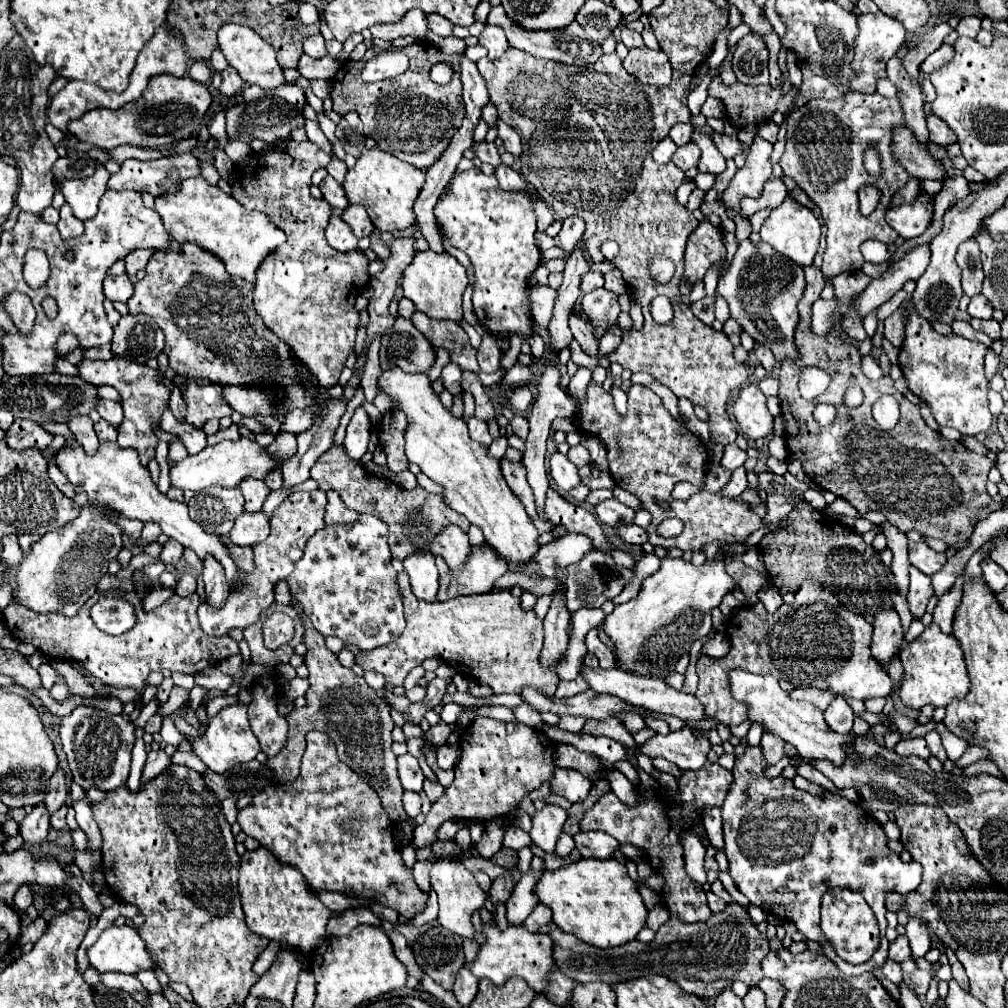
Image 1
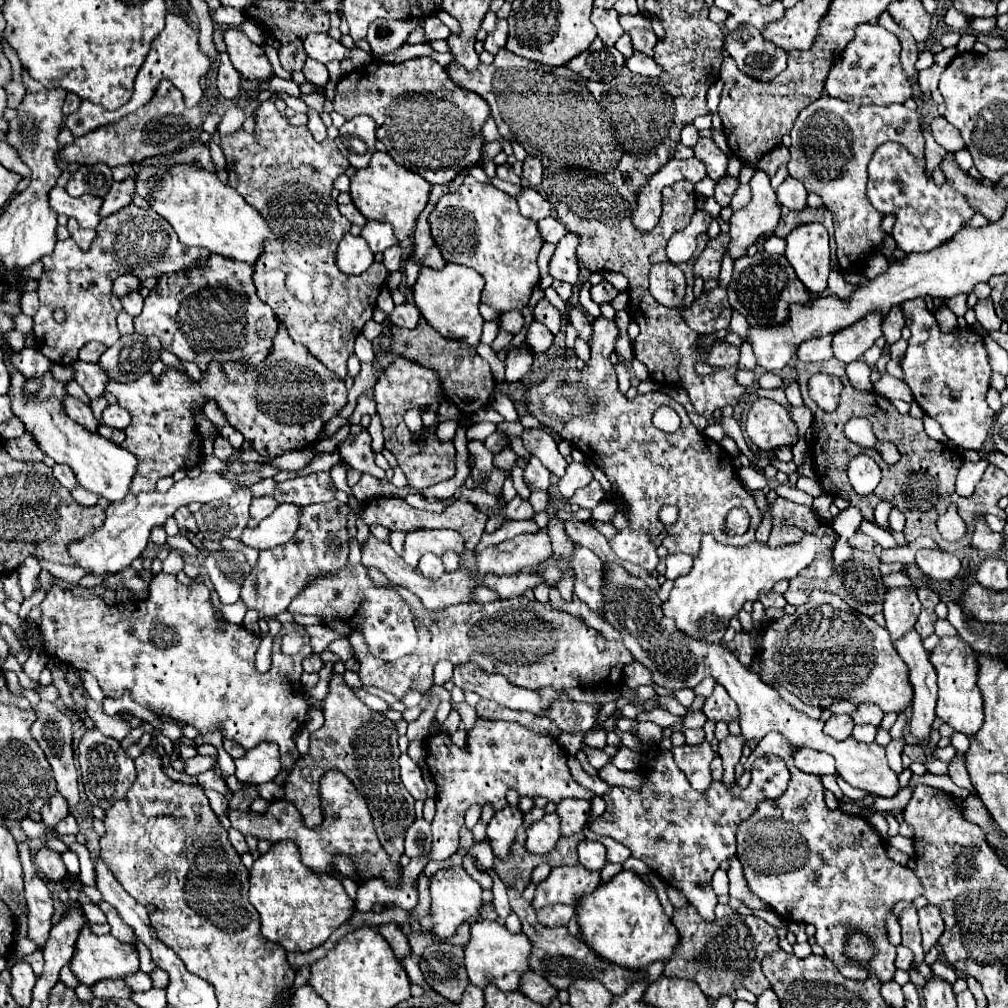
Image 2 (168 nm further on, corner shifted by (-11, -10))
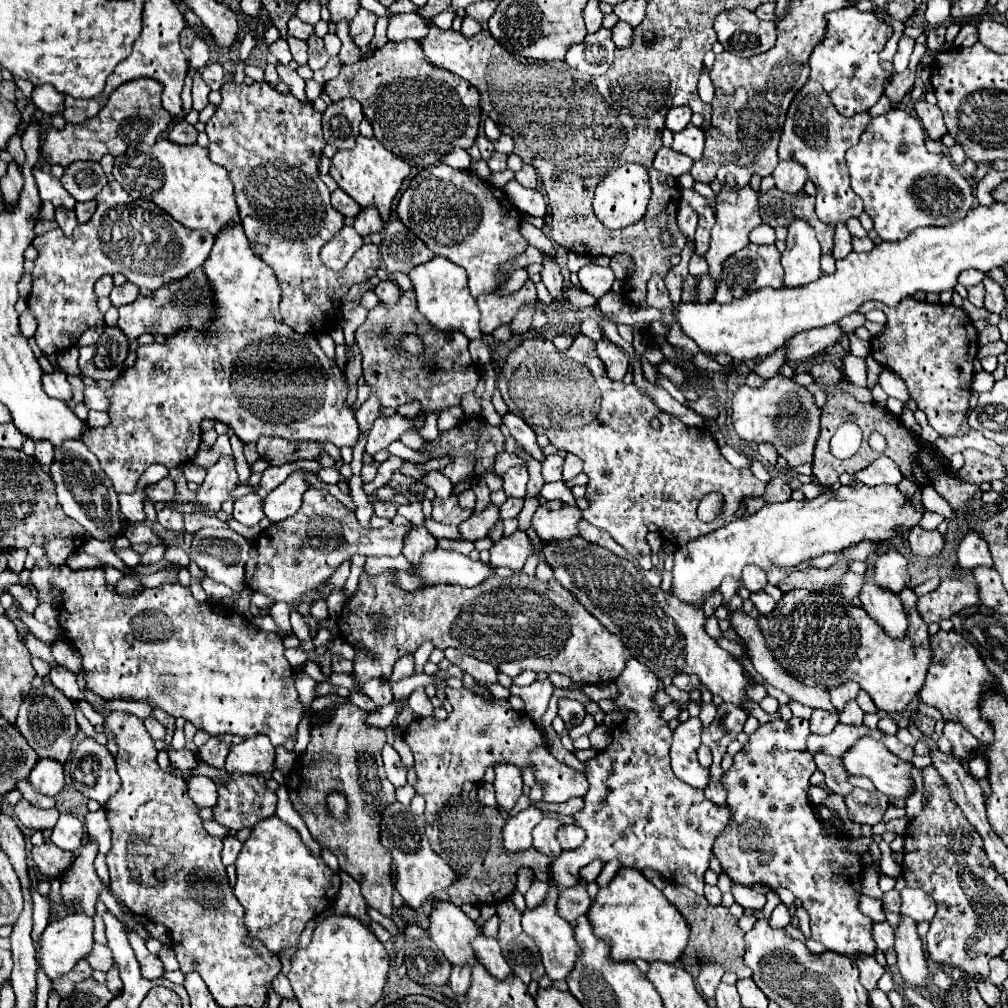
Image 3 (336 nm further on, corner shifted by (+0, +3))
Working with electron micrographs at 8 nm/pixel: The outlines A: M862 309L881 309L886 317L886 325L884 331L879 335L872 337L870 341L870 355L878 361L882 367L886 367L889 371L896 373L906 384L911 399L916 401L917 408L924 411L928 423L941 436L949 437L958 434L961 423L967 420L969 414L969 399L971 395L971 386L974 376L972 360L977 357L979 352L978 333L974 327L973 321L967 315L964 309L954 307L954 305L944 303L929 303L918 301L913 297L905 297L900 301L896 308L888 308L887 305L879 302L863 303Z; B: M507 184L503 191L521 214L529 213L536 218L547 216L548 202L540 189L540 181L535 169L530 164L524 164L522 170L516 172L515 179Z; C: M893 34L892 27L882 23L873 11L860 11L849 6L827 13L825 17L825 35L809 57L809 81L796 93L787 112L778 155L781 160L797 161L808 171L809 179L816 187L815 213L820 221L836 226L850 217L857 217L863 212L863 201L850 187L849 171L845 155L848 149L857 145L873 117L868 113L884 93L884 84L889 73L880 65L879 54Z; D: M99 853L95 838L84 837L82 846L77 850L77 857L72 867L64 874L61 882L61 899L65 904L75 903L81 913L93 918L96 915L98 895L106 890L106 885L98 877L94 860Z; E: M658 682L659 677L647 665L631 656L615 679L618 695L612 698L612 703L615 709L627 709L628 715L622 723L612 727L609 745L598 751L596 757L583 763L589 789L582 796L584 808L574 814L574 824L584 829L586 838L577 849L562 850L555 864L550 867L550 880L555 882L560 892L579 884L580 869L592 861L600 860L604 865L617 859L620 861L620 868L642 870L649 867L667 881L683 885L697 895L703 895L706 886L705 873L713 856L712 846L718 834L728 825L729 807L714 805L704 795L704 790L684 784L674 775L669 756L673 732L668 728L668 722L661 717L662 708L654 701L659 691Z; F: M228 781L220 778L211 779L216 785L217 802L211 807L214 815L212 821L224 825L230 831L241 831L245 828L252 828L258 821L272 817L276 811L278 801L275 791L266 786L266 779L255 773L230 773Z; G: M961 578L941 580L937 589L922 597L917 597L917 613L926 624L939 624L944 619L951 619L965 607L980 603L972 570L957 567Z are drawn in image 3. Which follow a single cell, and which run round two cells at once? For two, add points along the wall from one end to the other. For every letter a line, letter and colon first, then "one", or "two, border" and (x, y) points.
A: one
B: two, border (515, 180), (528, 188), (539, 189)
C: two, border (809, 80), (815, 80), (827, 92), (831, 104), (843, 116), (867, 112)
D: one
E: one
F: one
G: one

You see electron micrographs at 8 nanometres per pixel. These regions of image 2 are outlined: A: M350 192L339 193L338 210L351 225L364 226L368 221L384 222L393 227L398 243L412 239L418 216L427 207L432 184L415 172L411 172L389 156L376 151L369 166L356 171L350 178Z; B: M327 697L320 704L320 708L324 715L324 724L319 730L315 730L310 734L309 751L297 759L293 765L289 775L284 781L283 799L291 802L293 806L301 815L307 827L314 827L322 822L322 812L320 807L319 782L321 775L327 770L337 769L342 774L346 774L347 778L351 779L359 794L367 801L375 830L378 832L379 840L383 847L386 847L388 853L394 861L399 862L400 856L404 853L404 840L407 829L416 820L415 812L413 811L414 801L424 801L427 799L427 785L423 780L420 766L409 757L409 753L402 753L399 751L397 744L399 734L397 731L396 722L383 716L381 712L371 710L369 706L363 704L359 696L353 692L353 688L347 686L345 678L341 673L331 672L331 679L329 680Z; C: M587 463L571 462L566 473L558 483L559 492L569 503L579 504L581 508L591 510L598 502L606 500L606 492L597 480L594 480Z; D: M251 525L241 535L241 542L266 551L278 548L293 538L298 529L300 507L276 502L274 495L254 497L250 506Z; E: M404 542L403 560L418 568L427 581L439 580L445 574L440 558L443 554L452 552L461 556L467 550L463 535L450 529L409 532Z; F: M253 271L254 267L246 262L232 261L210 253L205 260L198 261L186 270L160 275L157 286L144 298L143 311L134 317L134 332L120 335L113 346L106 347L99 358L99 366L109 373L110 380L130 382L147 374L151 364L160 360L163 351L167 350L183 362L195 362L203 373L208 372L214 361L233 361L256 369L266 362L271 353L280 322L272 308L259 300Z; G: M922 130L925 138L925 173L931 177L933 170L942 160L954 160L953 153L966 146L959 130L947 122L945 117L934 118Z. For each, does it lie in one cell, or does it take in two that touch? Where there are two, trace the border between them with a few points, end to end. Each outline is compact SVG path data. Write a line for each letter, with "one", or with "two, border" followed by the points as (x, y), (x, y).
A: two, border (348, 192), (354, 206), (368, 220)
B: two, border (401, 754), (398, 757), (400, 781), (414, 800)
C: two, border (593, 479), (579, 487), (569, 500)
D: two, border (279, 505), (256, 524), (250, 525)
E: two, border (439, 557), (434, 553), (426, 552), (418, 560), (416, 567)
F: two, border (134, 332), (153, 334), (160, 340), (164, 349)
G: two, border (929, 126), (929, 132), (932, 137), (944, 149), (952, 153)

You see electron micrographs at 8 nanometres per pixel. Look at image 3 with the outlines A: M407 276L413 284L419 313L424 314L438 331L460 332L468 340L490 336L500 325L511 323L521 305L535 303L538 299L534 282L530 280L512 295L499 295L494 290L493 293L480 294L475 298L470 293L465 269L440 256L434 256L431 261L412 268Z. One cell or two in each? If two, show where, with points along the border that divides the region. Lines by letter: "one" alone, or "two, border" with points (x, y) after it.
A: two, border (477, 298), (476, 304), (480, 314), (479, 329), (485, 335)

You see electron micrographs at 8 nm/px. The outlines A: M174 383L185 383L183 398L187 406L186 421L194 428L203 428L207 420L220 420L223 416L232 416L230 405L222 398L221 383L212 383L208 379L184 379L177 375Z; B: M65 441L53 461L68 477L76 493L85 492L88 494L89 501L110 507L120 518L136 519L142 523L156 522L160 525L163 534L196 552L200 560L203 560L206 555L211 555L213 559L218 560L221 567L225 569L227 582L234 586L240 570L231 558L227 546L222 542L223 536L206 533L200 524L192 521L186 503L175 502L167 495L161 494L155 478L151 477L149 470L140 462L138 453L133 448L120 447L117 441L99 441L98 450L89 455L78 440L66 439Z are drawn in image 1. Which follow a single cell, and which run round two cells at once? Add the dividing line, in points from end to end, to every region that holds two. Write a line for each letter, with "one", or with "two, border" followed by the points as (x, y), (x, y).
A: one
B: one

